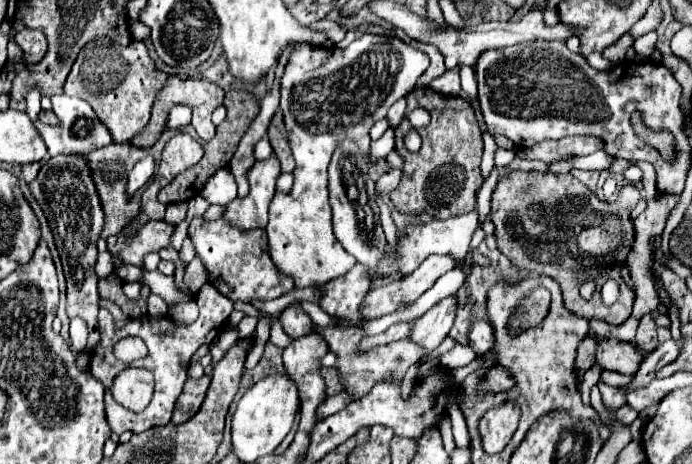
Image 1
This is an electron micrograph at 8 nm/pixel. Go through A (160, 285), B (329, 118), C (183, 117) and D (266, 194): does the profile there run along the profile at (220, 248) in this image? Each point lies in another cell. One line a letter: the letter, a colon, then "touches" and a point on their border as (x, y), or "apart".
A: apart
B: touches (273, 260)
C: apart
D: touches (239, 227)

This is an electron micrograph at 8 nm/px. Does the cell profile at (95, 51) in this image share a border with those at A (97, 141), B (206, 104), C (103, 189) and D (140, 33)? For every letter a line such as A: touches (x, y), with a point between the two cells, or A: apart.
A: touches (93, 111)
B: touches (150, 109)
C: touches (121, 142)
D: touches (139, 39)

